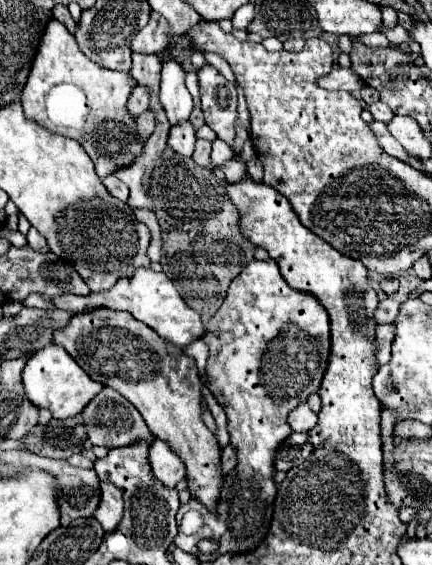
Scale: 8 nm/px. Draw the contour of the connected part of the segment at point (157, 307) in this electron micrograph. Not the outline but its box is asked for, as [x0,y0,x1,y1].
[24,268,206,348]

